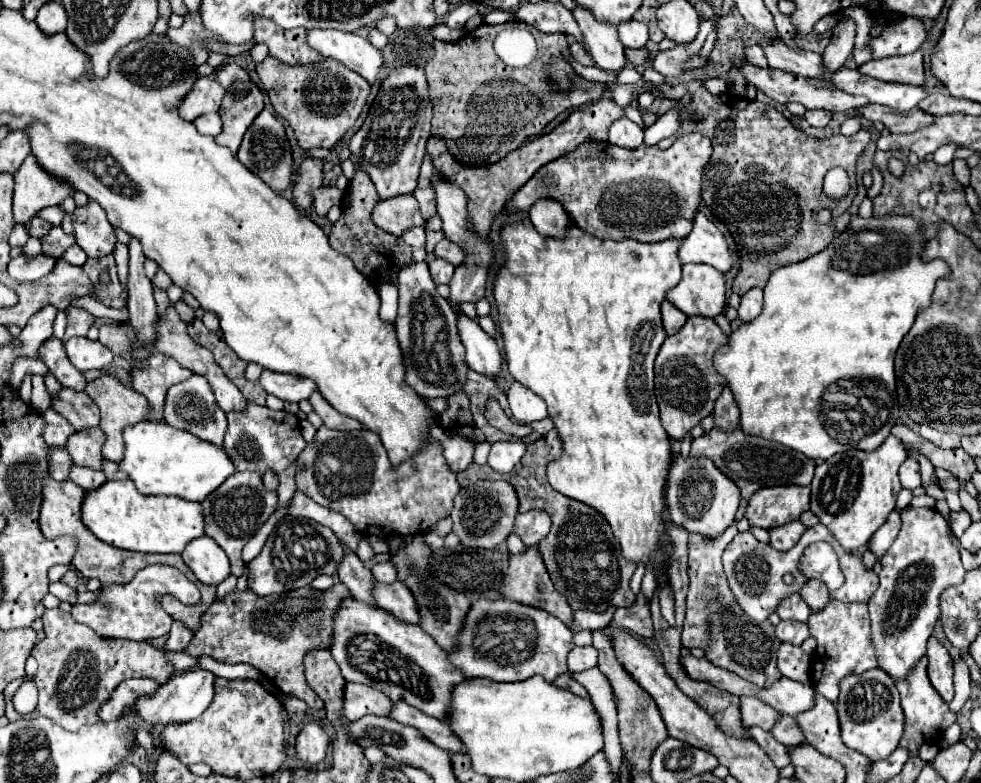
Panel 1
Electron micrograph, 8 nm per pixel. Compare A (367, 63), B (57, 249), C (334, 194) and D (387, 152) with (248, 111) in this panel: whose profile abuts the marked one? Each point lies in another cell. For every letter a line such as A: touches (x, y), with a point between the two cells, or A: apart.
A: apart
B: apart
C: apart
D: apart

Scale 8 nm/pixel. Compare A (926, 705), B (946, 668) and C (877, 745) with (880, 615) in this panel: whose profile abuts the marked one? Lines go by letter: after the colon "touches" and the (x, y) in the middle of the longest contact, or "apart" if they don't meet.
A: touches (910, 670)
B: touches (926, 645)
C: touches (887, 673)

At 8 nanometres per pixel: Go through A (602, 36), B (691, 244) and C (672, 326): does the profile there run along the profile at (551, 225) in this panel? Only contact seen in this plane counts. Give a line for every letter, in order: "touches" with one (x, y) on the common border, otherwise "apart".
A: apart
B: apart
C: apart

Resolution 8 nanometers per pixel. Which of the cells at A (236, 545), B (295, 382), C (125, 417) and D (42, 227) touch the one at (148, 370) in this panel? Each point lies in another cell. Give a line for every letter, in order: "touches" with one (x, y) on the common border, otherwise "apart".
A: apart
B: apart
C: touches (146, 399)
D: apart

